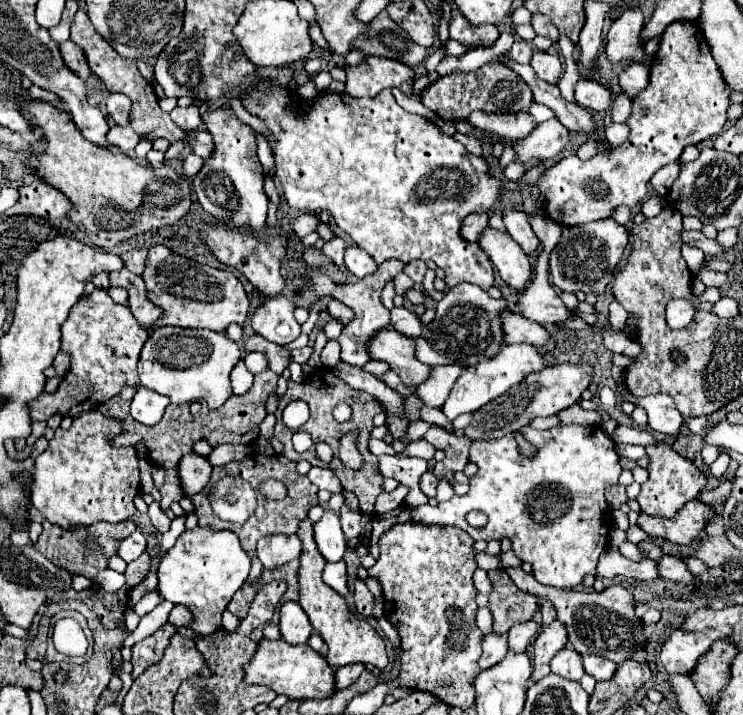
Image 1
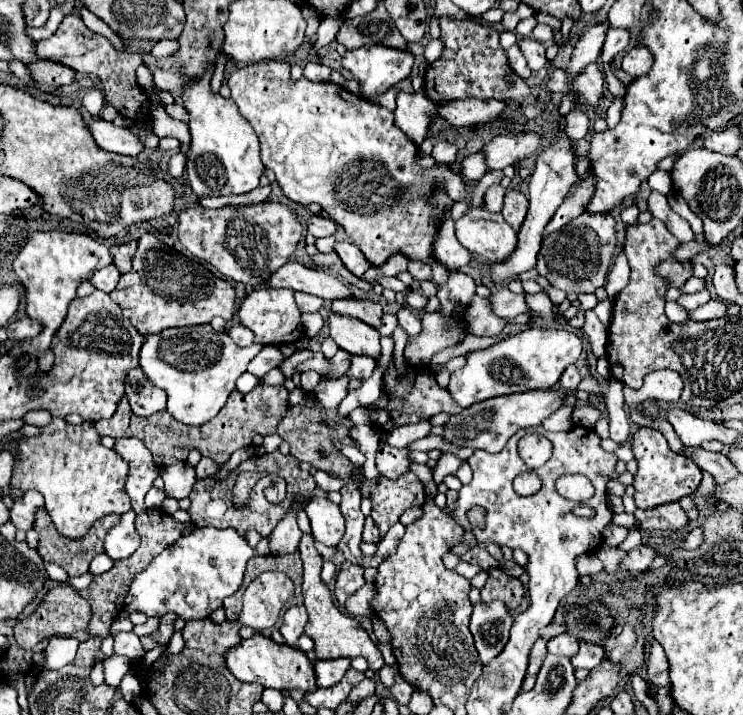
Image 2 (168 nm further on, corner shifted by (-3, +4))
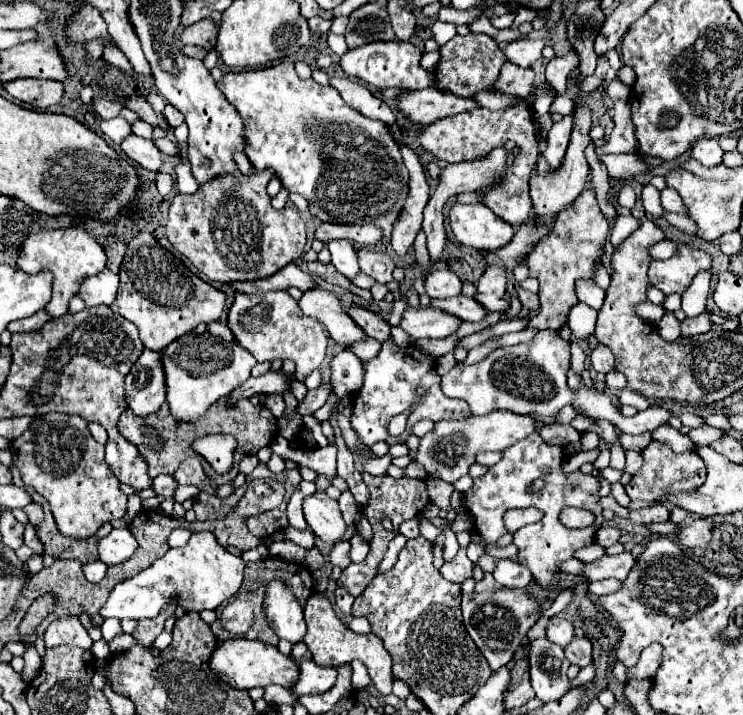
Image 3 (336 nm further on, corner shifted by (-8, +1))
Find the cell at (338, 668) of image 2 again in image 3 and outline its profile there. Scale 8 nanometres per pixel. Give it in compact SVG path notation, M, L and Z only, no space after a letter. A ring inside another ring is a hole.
M300 661L300 677L290 687L294 695L326 693L336 681L334 667L318 667L314 661Z

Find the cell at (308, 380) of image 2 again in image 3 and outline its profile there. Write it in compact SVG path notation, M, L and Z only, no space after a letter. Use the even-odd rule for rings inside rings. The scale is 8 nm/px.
M286 291L270 293L236 293L234 303L228 309L228 327L238 345L248 349L258 361L290 359L296 363L294 377L304 381L314 369L320 367L326 355L326 333L320 321L306 317L298 303Z

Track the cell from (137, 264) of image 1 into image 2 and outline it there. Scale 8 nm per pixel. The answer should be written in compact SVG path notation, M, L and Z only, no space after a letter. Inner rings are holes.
M125 242L121 246L111 246L111 256L113 256L113 262L117 264L117 268L121 272L129 272L129 266L131 266L131 260L133 260L133 252L137 252L137 242Z

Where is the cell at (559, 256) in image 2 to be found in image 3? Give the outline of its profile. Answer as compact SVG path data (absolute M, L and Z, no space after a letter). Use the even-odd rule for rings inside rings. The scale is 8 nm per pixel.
M584 189L576 201L566 207L564 211L558 213L550 233L534 245L534 249L528 253L528 267L530 267L530 277L536 277L540 281L540 313L538 317L530 319L528 327L536 329L552 329L558 331L562 323L566 321L568 311L576 305L576 291L574 283L576 279L592 279L592 271L596 261L602 259L602 247L606 237L610 235L610 225L606 217L600 213L594 191Z

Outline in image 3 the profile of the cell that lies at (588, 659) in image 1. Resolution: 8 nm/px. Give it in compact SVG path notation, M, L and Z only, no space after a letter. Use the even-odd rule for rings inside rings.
M574 637L570 645L564 647L566 659L578 667L586 667L592 663L592 643L588 637Z

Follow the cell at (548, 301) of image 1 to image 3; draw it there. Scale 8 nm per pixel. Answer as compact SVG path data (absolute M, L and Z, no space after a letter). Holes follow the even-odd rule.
M452 297L452 299L430 299L428 303L430 309L442 309L454 317L458 317L460 321L480 321L488 315L488 311L474 301L472 297Z

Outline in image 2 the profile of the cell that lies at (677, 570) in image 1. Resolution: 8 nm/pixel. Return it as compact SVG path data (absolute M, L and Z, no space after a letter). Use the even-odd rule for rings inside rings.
M645 544L645 546L639 546L639 548L631 550L627 554L627 558L621 562L621 566L625 570L631 570L631 572L647 572L655 558L657 558L657 550Z

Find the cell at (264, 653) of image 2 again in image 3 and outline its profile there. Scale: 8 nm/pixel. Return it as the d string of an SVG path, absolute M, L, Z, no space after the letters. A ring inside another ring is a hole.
M244 637L226 639L214 649L210 657L210 671L218 673L232 689L252 689L252 687L268 687L282 685L290 687L298 679L298 665L292 657L282 655L276 647L266 645L262 641L250 641Z

